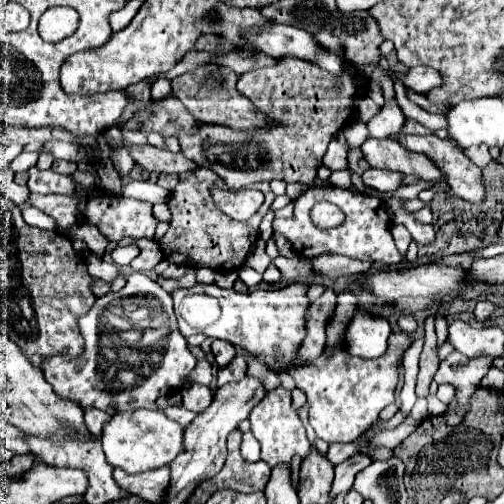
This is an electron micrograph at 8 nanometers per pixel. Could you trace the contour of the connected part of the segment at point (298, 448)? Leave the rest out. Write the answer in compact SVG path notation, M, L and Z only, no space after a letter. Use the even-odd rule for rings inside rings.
M283 387L269 391L263 397L263 401L253 407L253 411L249 415L249 423L251 423L251 431L253 431L255 439L261 443L261 459L271 467L287 465L291 469L295 455L299 455L303 461L311 453L311 443L305 435L305 427L303 427L299 415L295 413L295 409L291 407L291 391L287 391Z

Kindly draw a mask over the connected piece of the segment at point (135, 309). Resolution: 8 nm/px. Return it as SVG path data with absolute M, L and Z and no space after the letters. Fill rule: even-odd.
M143 273L129 275L127 285L119 293L109 293L105 297L99 297L97 303L93 305L93 309L87 315L79 317L79 327L81 327L81 335L85 339L85 353L81 357L77 357L77 361L63 361L63 357L45 359L45 365L41 369L43 369L45 379L53 385L53 391L59 397L63 397L67 401L73 401L73 403L81 405L83 409L85 407L97 407L101 411L107 411L109 415L115 415L115 411L125 411L125 409L141 409L141 407L151 409L155 405L155 401L157 401L159 395L169 395L169 393L177 391L179 385L181 385L181 381L185 381L185 377L191 373L191 369L197 363L197 359L187 349L185 337L177 329L177 319L173 315L173 299L171 299L171 295L165 289L161 289L161 285L157 281L149 279ZM149 329L155 331L155 341L147 341L147 343L135 341L137 339L137 335L133 335L135 331L139 331L143 335ZM121 347L131 347L131 349L147 349L149 347L151 349L147 353L149 359L143 359L141 363L129 363L129 361L125 361L125 359L121 359L117 355L117 351ZM123 369L129 369L135 375L143 377L143 383L139 383L139 385L135 385L131 389L119 389L119 387L115 389L115 377ZM99 379L103 379L105 383L111 383L111 389L105 391L103 387L99 387Z

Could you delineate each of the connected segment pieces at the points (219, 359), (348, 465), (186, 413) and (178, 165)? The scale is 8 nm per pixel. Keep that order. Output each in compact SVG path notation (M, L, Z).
M215 339L213 345L211 345L211 353L213 353L213 357L215 357L217 367L227 367L227 365L231 363L231 359L235 357L237 351L235 351L235 347L229 345L227 341L219 341L219 339Z
M351 455L349 459L334 467L333 497L351 490L355 475L365 469L369 463L371 459L365 455Z
M177 405L177 407L167 407L167 409L165 409L165 415L167 415L169 419L177 421L181 427L187 427L187 425L193 421L193 417L195 417L195 413L191 413L189 409L185 409L183 405Z
M129 145L129 153L137 165L145 171L157 173L185 173L197 169L183 153L171 153L169 149L157 149L151 145Z

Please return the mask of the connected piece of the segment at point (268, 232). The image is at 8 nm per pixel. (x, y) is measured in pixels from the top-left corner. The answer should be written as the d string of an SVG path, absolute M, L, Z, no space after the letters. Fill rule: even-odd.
M267 211L265 217L263 217L263 221L261 221L261 239L263 241L269 241L271 235L273 235L273 227L271 227L273 217L275 217L275 211Z

